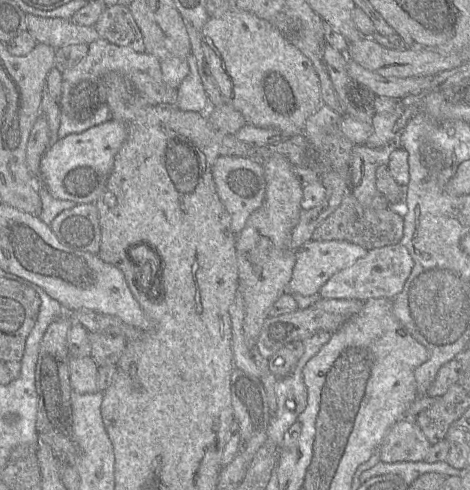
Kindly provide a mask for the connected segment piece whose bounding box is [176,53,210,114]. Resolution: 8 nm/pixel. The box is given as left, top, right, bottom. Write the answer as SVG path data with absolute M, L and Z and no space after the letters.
M190 53L186 58L189 73L177 88L176 106L182 111L207 114L210 109L195 57Z

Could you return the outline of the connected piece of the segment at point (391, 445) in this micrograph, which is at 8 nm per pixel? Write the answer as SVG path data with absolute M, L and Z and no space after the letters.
M402 419L384 436L377 452L384 463L424 461L431 444L415 420Z

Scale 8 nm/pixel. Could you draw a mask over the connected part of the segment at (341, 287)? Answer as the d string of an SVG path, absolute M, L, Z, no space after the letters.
M401 243L368 250L363 258L332 275L319 290L318 298L361 301L371 298L394 299L402 291L413 265L413 259Z

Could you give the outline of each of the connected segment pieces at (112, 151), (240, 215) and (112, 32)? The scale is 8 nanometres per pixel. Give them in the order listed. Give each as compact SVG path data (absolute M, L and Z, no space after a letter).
M111 119L84 132L58 138L45 152L40 163L42 187L56 199L78 203L95 203L104 192L115 156L128 137L125 123Z
M219 156L212 165L212 177L217 194L230 215L231 227L236 235L245 227L249 216L263 203L266 180L262 163L257 159L239 156Z
M119 3L107 6L95 28L101 39L139 53L145 52L143 35L128 6Z

